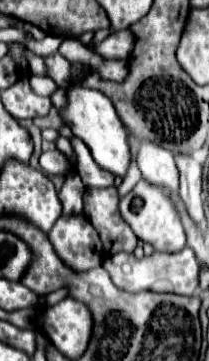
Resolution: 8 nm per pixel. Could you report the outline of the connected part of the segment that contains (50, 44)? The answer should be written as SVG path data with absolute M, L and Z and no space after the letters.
M47 35L47 37L41 39L41 41L33 41L33 45L29 45L29 51L33 51L35 55L41 55L41 57L47 57L47 55L57 53L57 49L59 49L61 43L63 43L63 37Z

